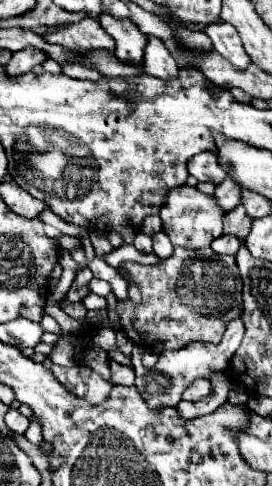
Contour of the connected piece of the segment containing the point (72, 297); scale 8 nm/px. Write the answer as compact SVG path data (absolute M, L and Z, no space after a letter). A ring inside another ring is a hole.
M89 268L81 270L81 272L75 276L75 280L73 280L71 290L65 294L65 300L67 300L67 302L81 302L81 300L89 294L87 284L89 284L89 280L91 280L91 278L93 278L93 274L91 274L91 270L89 270Z

